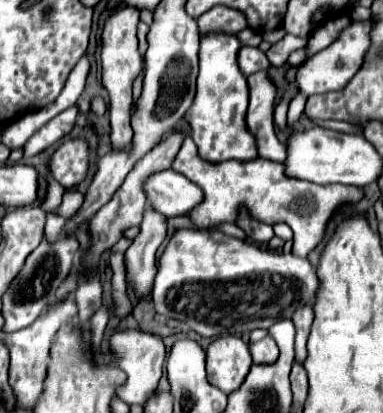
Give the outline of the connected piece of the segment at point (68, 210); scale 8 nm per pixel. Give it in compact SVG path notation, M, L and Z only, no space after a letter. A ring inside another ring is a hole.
M66 190L64 198L62 198L62 204L60 204L60 210L58 210L60 216L62 218L74 216L78 212L82 200L84 200L84 194L82 192L78 192L78 190Z

